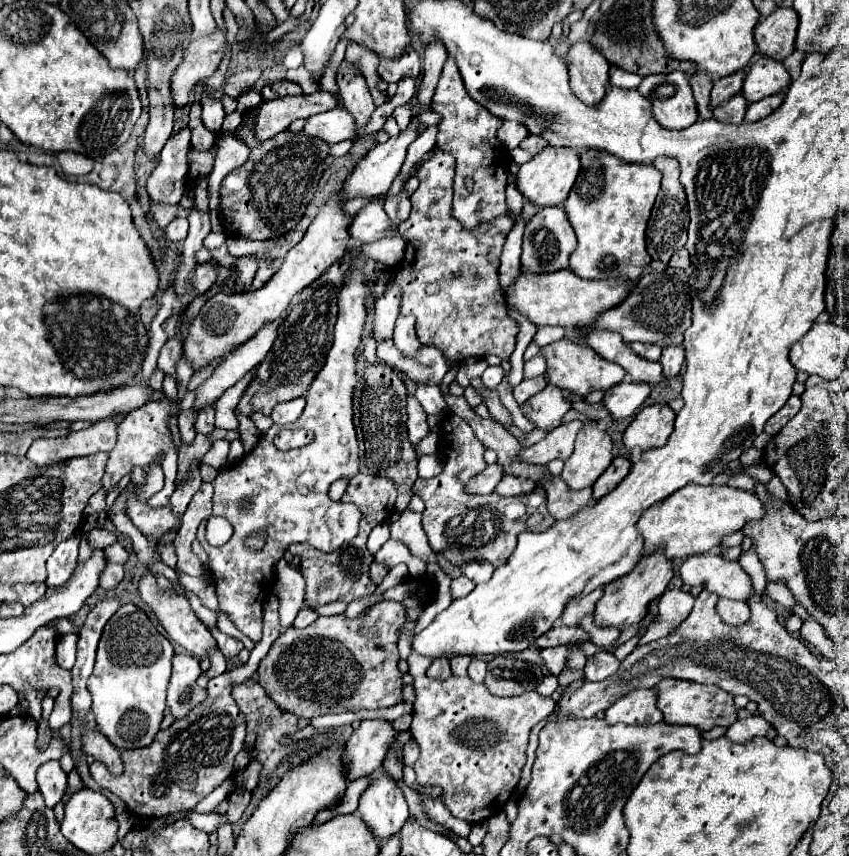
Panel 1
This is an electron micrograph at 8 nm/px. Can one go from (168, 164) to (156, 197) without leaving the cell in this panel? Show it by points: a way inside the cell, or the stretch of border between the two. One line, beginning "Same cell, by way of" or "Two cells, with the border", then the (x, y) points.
Same cell, by way of (159, 181)

